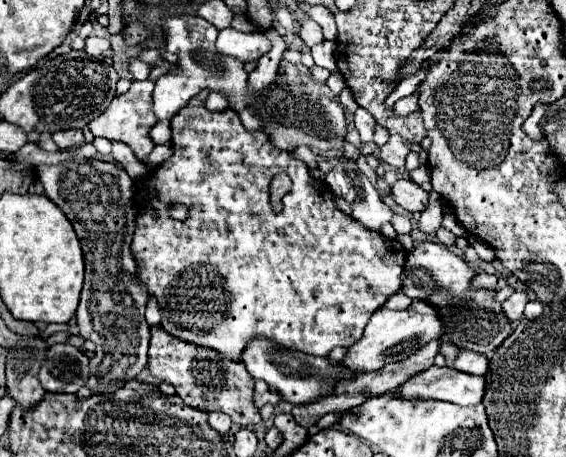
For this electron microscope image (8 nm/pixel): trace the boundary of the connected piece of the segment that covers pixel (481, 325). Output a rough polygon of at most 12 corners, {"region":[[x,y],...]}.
{"region":[[417,244],[403,294],[439,308],[443,340],[491,356],[513,330],[495,290],[447,246]]}

